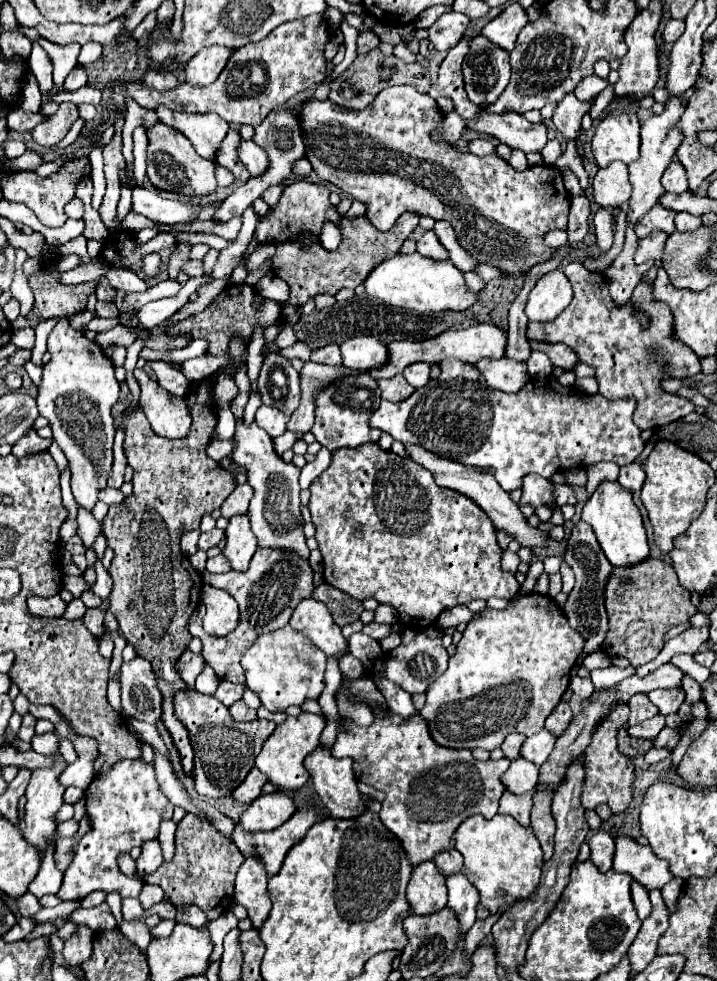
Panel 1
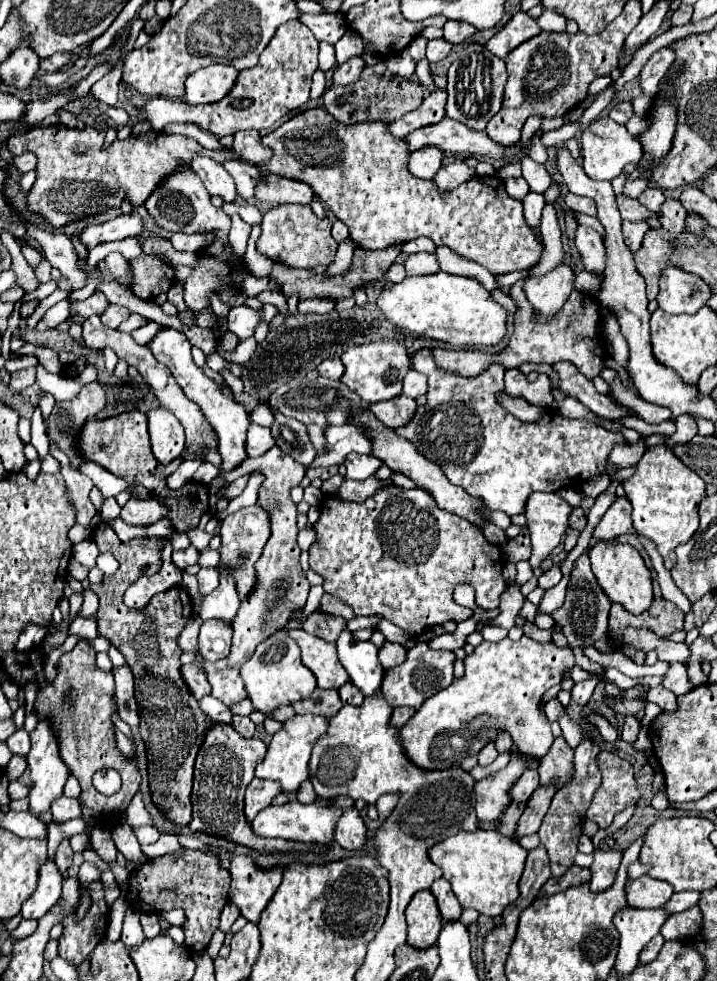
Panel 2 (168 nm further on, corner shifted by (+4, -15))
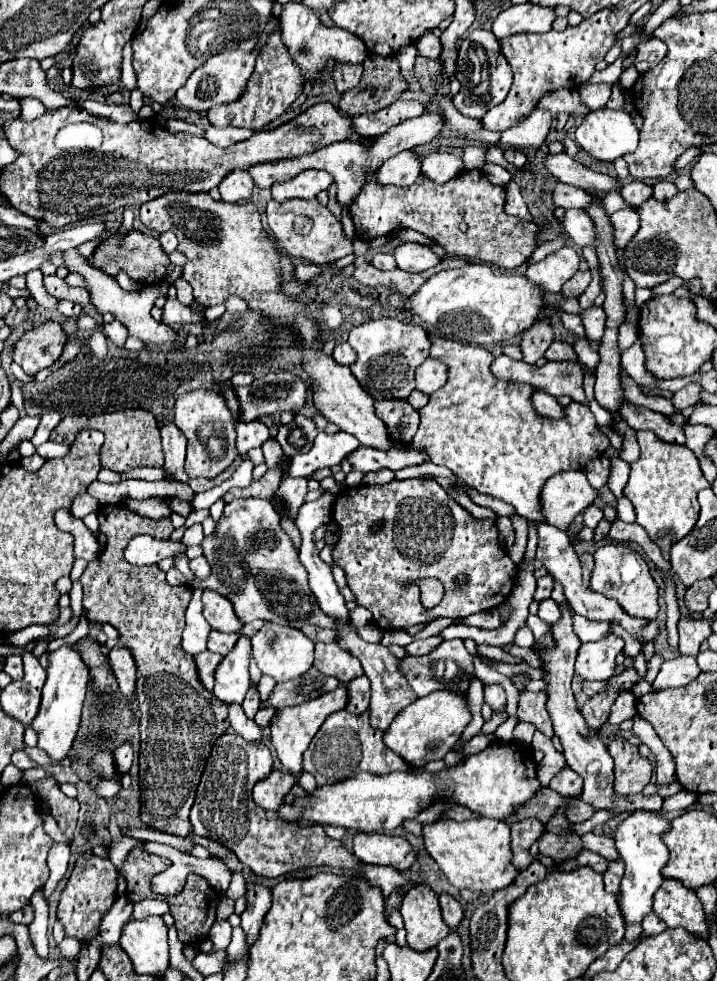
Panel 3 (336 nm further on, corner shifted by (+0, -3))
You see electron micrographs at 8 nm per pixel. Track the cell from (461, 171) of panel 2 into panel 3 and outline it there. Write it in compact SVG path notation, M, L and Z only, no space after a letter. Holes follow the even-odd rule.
M436 151L436 153L430 153L428 157L424 157L420 173L424 177L432 179L434 183L446 183L446 181L450 181L452 177L458 175L460 167L462 167L460 157L456 157L452 153Z

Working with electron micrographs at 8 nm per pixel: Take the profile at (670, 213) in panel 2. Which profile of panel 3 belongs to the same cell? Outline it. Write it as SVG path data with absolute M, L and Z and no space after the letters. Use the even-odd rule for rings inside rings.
M658 181L658 183L654 183L654 193L652 193L652 197L654 199L658 199L658 201L664 201L664 199L670 199L672 195L676 195L678 193L678 189L676 189L676 185L674 183L670 183L670 181Z

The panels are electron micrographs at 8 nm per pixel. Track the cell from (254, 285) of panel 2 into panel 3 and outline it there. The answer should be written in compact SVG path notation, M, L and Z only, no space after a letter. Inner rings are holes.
M297 265L294 271L294 277L301 281L311 281L315 280L321 274L322 270L319 266L310 265Z

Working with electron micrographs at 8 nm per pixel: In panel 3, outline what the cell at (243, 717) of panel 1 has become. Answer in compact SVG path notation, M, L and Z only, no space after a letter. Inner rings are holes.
M250 685L248 693L246 693L246 699L244 699L244 703L242 703L242 709L244 709L244 713L252 719L252 717L256 715L258 707L260 707L260 695L258 695L258 689L256 689L254 685Z

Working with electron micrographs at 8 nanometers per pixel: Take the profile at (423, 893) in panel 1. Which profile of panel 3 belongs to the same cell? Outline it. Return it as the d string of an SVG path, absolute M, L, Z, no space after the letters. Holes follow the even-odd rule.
M430 885L412 889L402 899L400 913L404 917L404 929L408 931L408 947L414 951L422 953L432 949L450 933L450 927L442 921L438 895Z

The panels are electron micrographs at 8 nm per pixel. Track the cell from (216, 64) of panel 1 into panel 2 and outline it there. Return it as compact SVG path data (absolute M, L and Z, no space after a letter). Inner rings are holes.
M220 63L198 69L186 79L184 99L190 105L220 101L232 89L236 75L238 75L238 71L234 67L220 65Z

